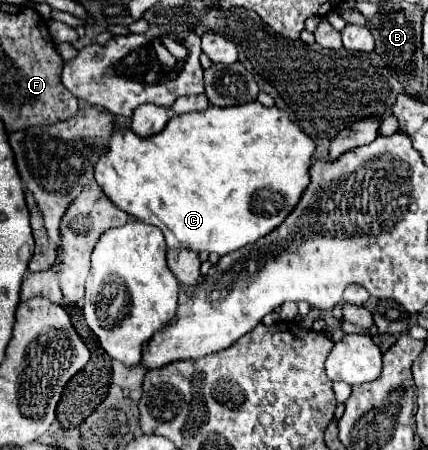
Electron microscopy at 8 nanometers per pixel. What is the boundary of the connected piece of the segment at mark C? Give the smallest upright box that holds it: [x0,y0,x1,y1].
[94,101,316,255]

